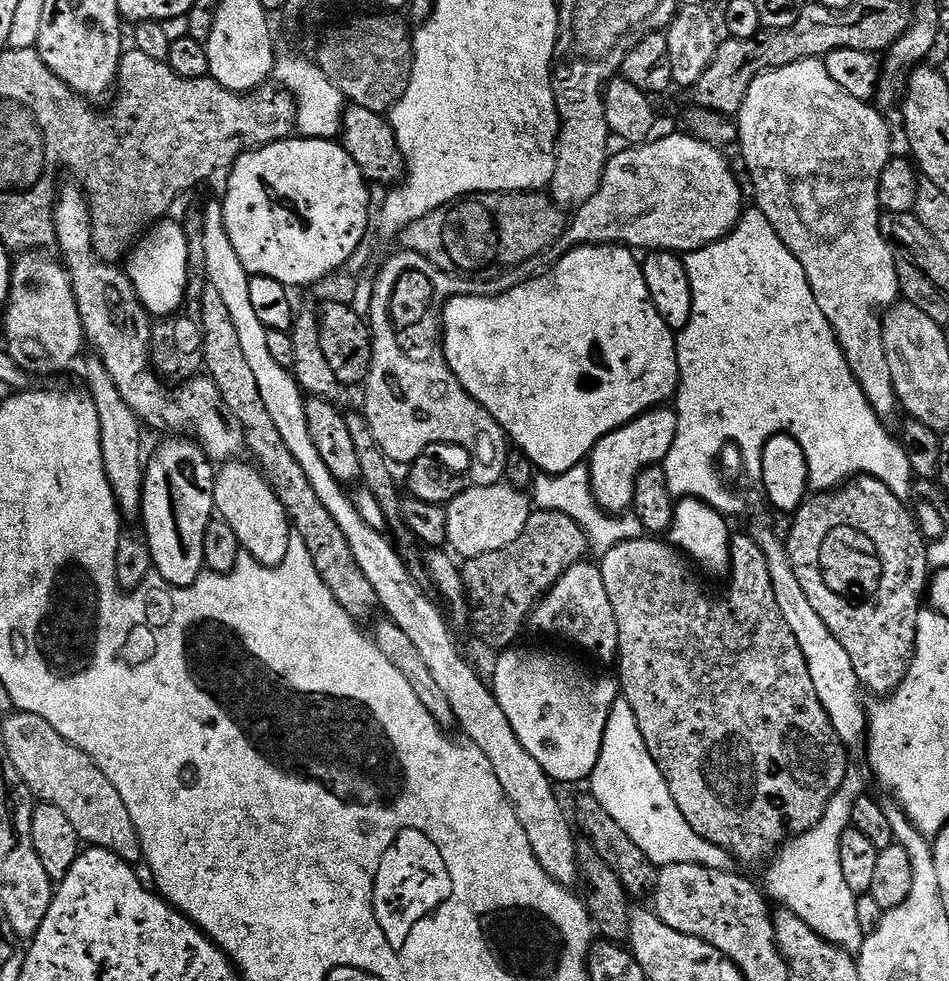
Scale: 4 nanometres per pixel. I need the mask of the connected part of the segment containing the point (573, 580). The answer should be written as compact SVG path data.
M581 562L570 566L554 582L554 586L545 592L544 597L532 609L531 627L536 627L544 636L561 636L572 644L577 644L584 652L589 652L600 664L608 664L618 656L618 622L614 622L614 606L610 606L610 597L606 594L606 582L602 582L602 574L595 563Z

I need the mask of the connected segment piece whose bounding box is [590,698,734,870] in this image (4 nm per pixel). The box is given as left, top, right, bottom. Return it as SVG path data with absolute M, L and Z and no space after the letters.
M618 698L610 710L610 718L606 722L606 734L602 738L602 754L598 754L598 766L594 766L590 777L590 795L602 802L602 807L622 826L622 830L650 858L650 862L657 866L666 864L698 864L710 870L728 870L733 867L734 858L725 850L714 846L714 842L706 842L682 818L678 810L678 802L674 802L674 794L670 794L670 786L666 786L666 778L662 778L662 770L650 758L650 750L646 750L646 742L642 742L642 730L638 730L638 718L634 718L634 710L630 710L630 702Z

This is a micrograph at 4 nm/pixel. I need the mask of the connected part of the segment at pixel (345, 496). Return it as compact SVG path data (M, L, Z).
M216 199L210 201L208 205L204 204L202 209L205 218L203 239L208 275L206 284L207 287L218 290L218 294L222 294L230 319L234 321L246 362L258 382L258 391L262 393L262 403L266 405L266 411L270 414L270 422L278 426L278 434L282 442L286 442L286 450L294 454L294 459L298 462L298 466L302 466L302 474L306 474L314 494L322 502L322 506L330 510L330 516L334 518L334 522L338 522L338 530L342 530L352 551L352 557L366 574L370 586L374 586L379 607L383 611L385 608L388 611L385 612L387 619L394 621L413 640L414 646L418 646L426 667L430 669L430 675L438 682L442 694L446 694L446 702L450 702L450 710L454 714L458 728L465 732L463 735L471 743L478 746L478 750L482 750L482 754L486 754L486 758L490 758L490 766L494 766L494 774L498 777L498 782L502 782L502 790L514 814L518 814L518 822L522 822L522 830L526 830L526 838L530 838L534 858L538 858L542 870L546 870L550 878L554 878L565 886L575 885L578 880L577 837L574 835L574 824L569 813L568 816L564 813L564 808L556 797L557 789L553 781L548 779L542 766L538 766L538 762L530 758L526 746L518 742L518 734L514 734L514 726L510 726L510 718L506 718L502 706L498 706L498 698L492 693L485 677L483 680L464 661L464 656L460 653L455 638L452 637L453 625L442 611L441 605L439 603L436 605L416 585L419 583L409 572L398 548L396 552L397 545L381 529L366 526L366 522L362 522L362 514L358 514L345 485L340 484L338 478L334 478L334 474L330 474L326 462L318 455L314 438L310 438L310 426L306 426L305 393L300 391L300 384L291 371L278 366L278 362L274 362L274 357L270 354L270 342L266 338L268 328L262 326L262 321L258 318L258 313L254 311L254 305L250 299L252 277L248 275L246 266L242 266L242 262L238 259L238 253L230 242L230 234L226 234L224 205Z

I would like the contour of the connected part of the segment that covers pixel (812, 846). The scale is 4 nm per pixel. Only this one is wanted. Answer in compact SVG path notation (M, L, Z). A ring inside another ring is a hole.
M845 782L830 798L824 817L808 832L793 836L771 857L768 868L768 888L771 899L793 912L812 932L817 932L826 942L838 946L844 952L858 954L864 945L865 934L858 926L855 909L857 896L846 886L842 878L842 861L838 858L838 842L852 822L852 807L862 788L853 782Z

